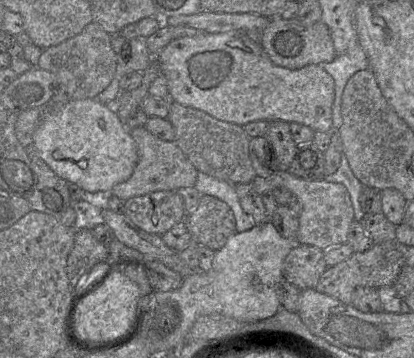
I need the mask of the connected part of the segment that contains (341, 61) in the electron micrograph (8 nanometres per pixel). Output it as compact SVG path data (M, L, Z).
M356 44L350 46L344 54L337 55L333 61L317 65L321 65L334 79L332 121L333 128L339 129L342 125L341 104L345 85L353 74L369 68L367 54L359 44Z

